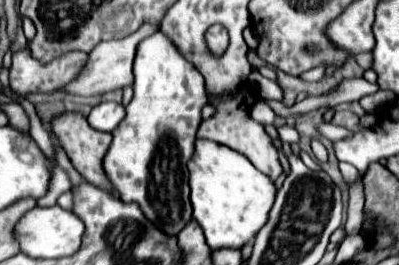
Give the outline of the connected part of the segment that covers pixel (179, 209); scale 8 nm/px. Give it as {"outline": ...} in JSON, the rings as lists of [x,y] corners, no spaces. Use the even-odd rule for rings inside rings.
{"outline":[[[163,32],[145,38],[135,56],[135,84],[133,84],[133,100],[125,108],[125,118],[111,132],[113,144],[109,146],[107,156],[103,158],[103,172],[111,178],[113,188],[119,192],[123,202],[137,202],[145,218],[165,236],[177,236],[187,222],[191,222],[191,202],[189,202],[189,170],[187,160],[193,154],[193,142],[197,128],[201,124],[201,110],[209,102],[205,94],[205,82],[199,70],[191,66],[165,38]]]}

